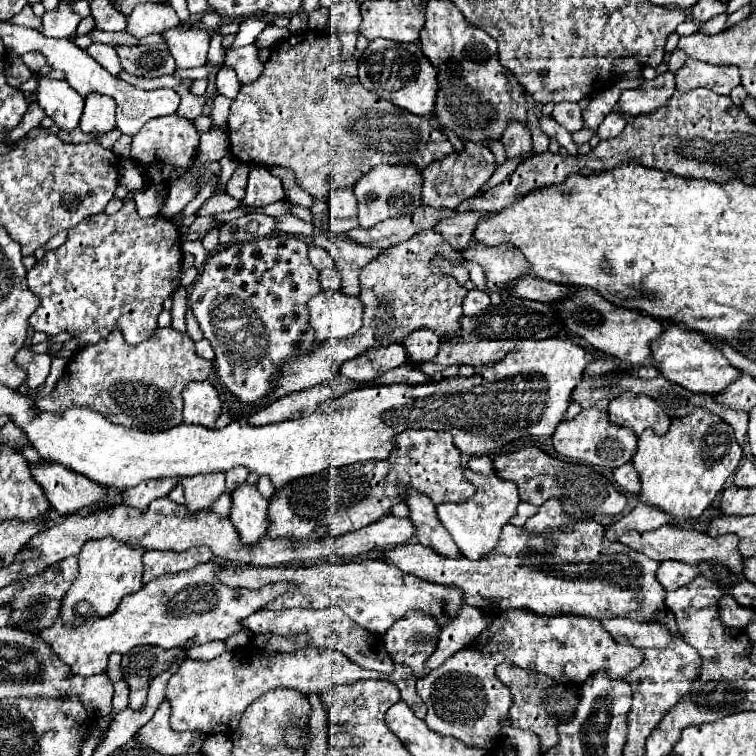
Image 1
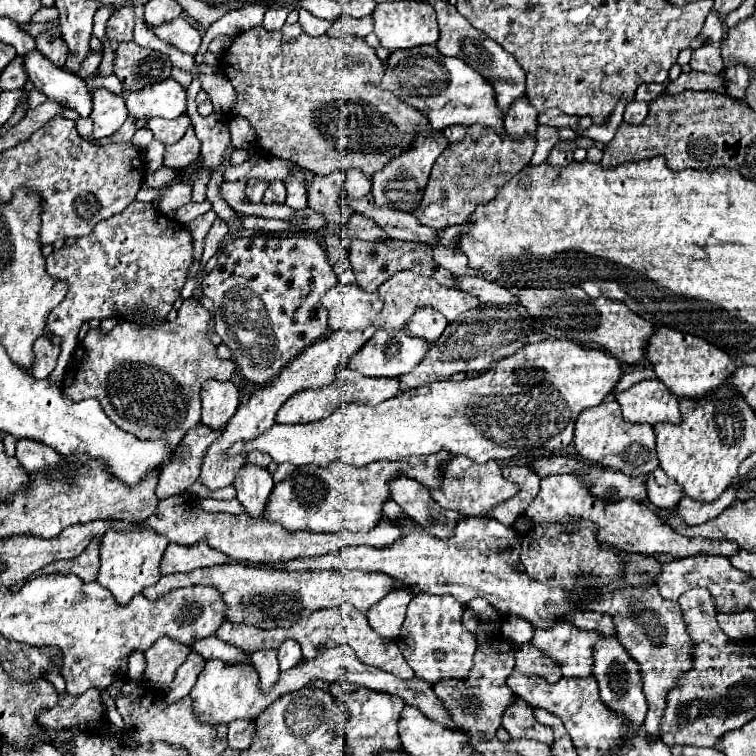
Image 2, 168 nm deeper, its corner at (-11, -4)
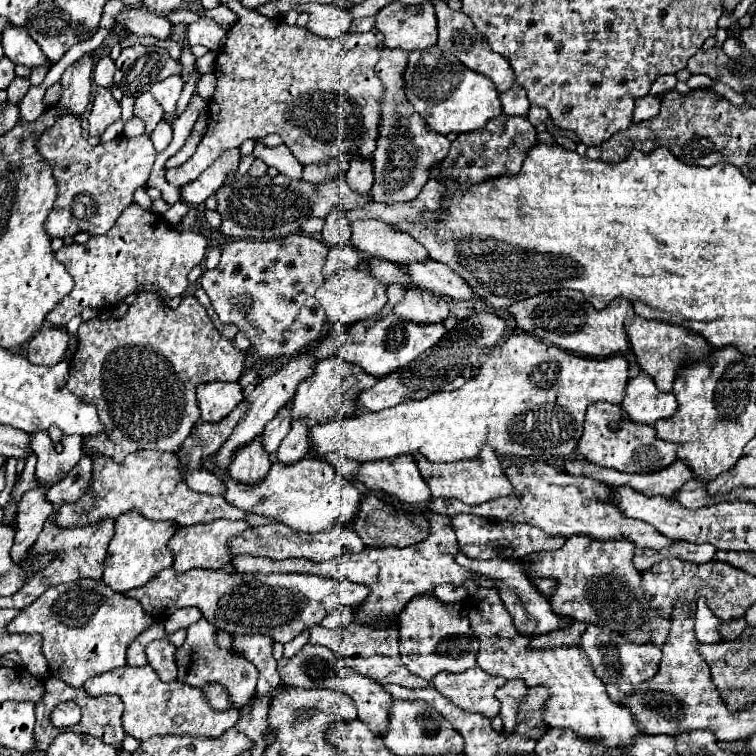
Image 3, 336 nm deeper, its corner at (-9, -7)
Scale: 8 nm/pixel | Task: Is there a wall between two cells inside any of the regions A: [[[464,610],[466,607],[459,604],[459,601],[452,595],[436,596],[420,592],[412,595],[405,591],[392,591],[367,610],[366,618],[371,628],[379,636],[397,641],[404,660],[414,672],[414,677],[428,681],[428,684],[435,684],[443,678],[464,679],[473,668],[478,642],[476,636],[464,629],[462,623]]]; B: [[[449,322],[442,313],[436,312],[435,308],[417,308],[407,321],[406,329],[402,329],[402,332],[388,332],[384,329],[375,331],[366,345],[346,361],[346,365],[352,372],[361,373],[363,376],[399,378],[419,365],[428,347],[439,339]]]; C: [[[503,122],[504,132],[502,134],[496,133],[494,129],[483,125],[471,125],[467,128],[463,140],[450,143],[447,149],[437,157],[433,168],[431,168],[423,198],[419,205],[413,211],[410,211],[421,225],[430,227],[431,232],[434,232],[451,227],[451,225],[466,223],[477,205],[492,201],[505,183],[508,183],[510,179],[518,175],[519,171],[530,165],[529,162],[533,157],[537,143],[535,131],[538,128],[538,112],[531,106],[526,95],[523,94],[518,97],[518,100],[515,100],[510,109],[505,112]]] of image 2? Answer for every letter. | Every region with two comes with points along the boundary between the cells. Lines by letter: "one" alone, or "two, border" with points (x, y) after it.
A: two, border (414, 595), (407, 605), (404, 620), (396, 639)
B: two, border (405, 330), (414, 336), (423, 338), (428, 346)
C: two, border (504, 132), (513, 139), (519, 139), (523, 135), (534, 136)

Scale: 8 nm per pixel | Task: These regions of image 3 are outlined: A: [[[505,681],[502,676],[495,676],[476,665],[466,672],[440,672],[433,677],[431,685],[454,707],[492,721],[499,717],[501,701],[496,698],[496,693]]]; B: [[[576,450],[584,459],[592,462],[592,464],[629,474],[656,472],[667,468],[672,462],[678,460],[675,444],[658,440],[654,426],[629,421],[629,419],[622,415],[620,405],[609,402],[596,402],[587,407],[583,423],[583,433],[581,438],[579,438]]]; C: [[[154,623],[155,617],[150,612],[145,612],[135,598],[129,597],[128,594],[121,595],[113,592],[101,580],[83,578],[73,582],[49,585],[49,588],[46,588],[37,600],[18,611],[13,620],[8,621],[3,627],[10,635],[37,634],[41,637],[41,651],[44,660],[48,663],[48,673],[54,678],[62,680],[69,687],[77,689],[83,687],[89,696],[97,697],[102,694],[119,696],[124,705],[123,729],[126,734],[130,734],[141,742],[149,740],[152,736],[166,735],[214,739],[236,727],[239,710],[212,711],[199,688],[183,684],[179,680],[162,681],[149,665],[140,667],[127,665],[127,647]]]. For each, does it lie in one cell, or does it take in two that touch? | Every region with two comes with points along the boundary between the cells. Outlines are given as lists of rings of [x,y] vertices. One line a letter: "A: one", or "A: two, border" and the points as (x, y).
A: one
B: one
C: two, border (126, 665), (121, 665), (111, 671), (95, 675), (83, 686)

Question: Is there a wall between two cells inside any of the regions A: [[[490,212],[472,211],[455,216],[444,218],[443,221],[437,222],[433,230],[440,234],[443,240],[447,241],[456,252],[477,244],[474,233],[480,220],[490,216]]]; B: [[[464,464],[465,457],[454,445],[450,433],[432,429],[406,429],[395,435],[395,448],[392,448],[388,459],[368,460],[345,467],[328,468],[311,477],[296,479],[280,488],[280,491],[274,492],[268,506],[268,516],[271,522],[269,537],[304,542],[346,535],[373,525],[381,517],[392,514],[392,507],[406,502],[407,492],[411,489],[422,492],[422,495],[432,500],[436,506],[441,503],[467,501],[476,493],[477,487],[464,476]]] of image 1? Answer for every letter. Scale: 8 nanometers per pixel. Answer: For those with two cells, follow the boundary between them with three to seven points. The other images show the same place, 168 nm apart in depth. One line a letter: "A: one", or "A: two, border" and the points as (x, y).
A: one
B: one

